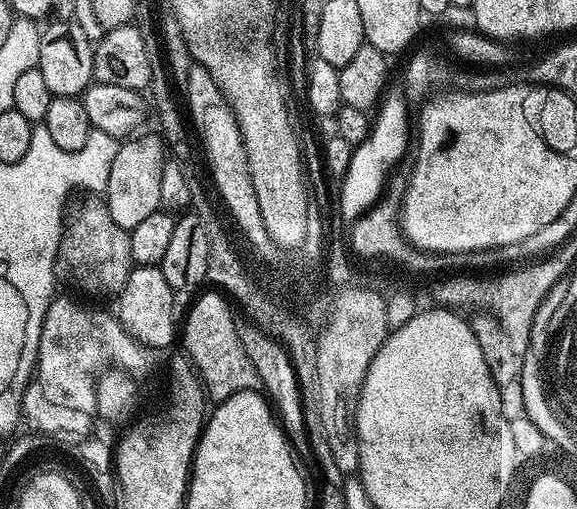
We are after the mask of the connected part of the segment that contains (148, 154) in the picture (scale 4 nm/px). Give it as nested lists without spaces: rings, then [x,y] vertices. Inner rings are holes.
[[[140,135],[126,138],[118,146],[115,161],[111,161],[111,173],[107,177],[107,185],[103,192],[103,199],[108,204],[112,220],[127,232],[135,229],[135,225],[140,225],[145,218],[151,217],[151,213],[162,210],[160,189],[164,165],[167,162],[167,151],[165,147],[164,151],[155,136]]]

